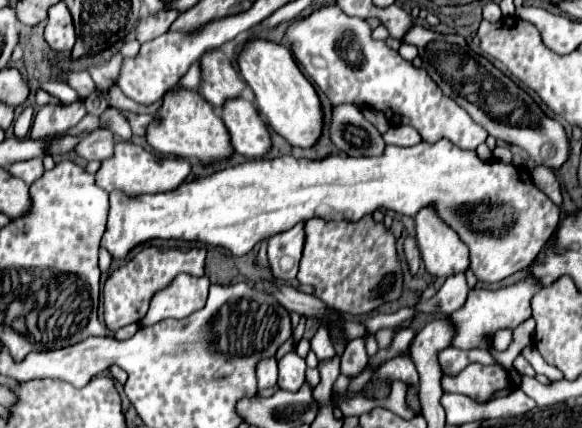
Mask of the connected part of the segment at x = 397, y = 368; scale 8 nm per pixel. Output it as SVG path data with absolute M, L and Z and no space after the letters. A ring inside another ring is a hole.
M395 357L395 359L387 361L373 375L373 379L389 379L389 377L391 377L391 381L399 379L399 381L403 381L407 385L417 385L417 381L419 381L417 369L415 369L415 365L413 365L413 361L409 357Z

